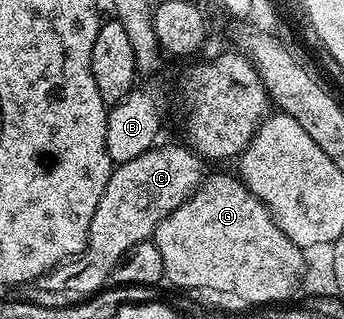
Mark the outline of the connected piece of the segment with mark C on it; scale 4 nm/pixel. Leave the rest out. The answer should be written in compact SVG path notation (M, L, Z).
M169 145L166 149L154 147L136 155L135 159L118 164L111 179L107 179L99 207L95 207L85 250L56 265L40 278L39 285L49 293L94 295L104 290L110 284L113 268L115 263L119 263L123 251L135 247L135 243L150 240L159 223L167 219L167 215L171 215L171 211L175 211L175 207L187 200L205 180L206 162L192 148L181 145Z

